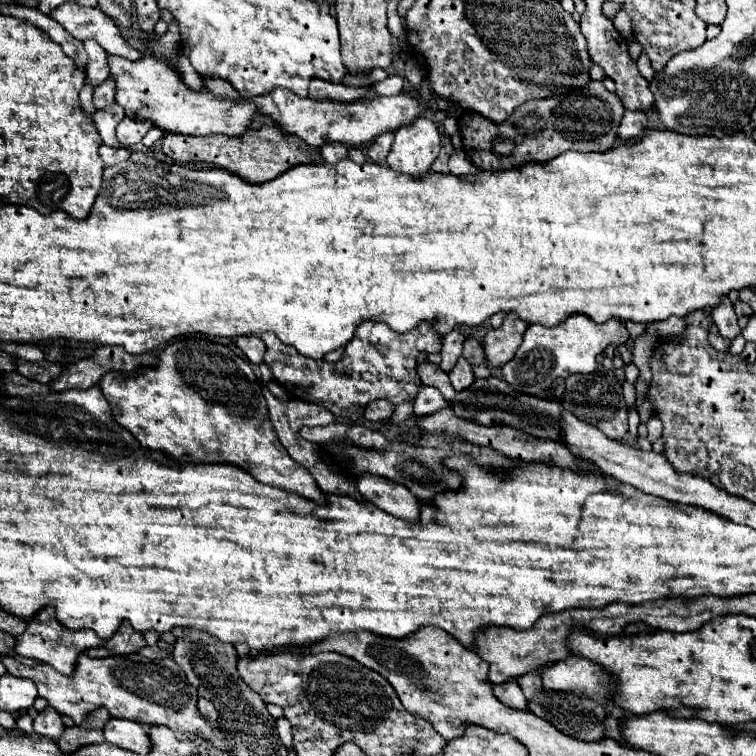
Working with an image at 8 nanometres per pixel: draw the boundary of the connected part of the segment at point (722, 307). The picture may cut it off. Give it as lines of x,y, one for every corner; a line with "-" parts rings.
724,297
724,301
716,307
716,309
710,309
710,317
714,321
714,325
718,327
720,335
724,339
736,339
740,335
740,327
738,327
738,317
734,313
734,307
730,303
728,297

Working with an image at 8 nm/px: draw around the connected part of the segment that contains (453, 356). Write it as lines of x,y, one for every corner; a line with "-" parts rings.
452,331
444,337
444,343
442,343
442,363
440,363
440,369
450,373
452,367
456,365
458,357
462,355
462,343
464,343
464,335
458,333
458,331

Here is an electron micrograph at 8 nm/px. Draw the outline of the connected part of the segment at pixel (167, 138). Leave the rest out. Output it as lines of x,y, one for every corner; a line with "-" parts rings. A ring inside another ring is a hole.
262,127
260,131
250,129
244,137
224,137
224,135
204,135
204,137
180,137
176,133
164,133
162,151
178,165
188,163
210,163
214,167
226,169
246,183
260,185
276,179
294,165
324,163
320,149
296,141
296,137
284,137
276,127

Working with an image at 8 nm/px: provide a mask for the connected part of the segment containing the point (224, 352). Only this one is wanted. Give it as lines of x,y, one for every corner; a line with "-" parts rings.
182,337
160,351
160,365
148,367
146,371
142,369
134,375
120,373
120,383
118,373
106,373
98,385
112,405
112,415
116,421
120,421
120,425
128,429
140,441
140,445
144,445
144,449
162,451
168,457
184,463
232,463
260,483
292,491
318,505
326,503
326,495
322,495
314,477
286,453
272,431
274,427
268,419
262,385
254,375
252,365
236,355
230,347
212,343
206,337

